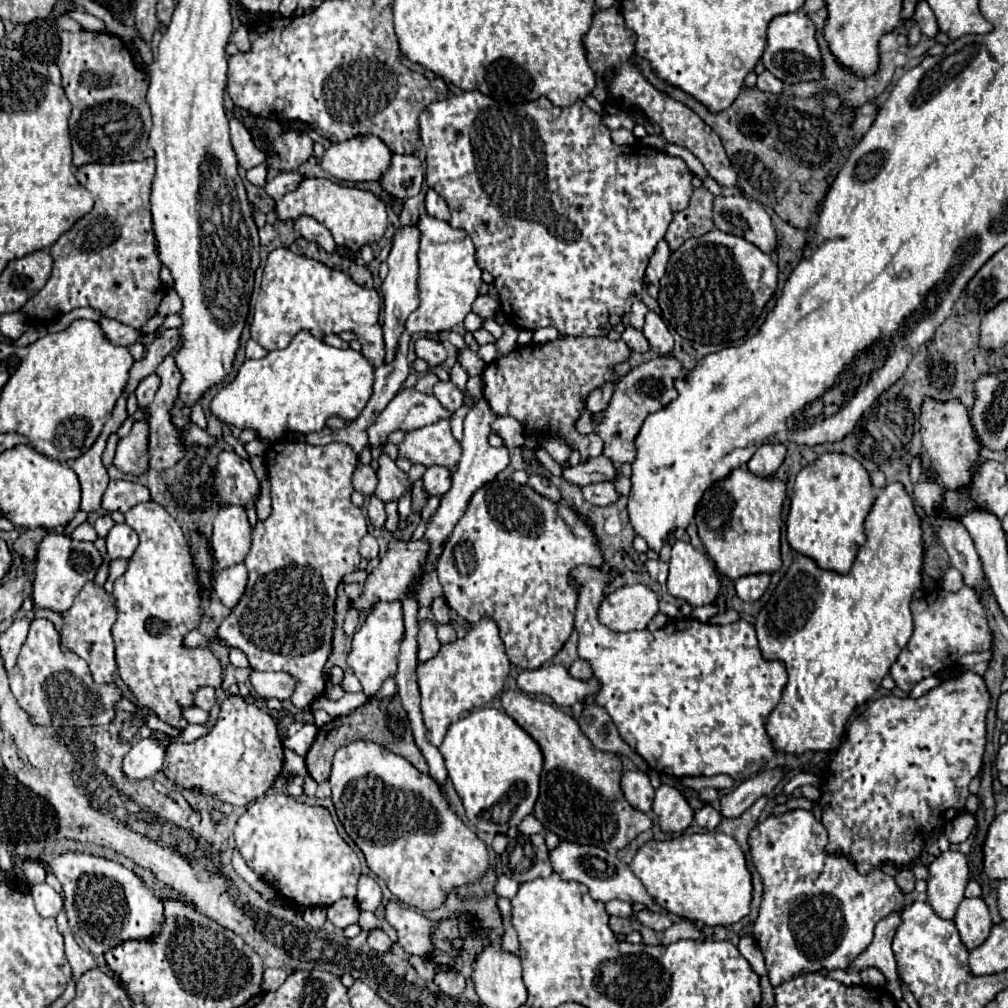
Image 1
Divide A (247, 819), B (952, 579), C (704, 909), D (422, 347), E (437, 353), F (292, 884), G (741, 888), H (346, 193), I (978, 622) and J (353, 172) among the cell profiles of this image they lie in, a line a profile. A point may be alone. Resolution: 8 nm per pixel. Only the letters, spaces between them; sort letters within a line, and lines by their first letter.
A F
B
C G
D E
H
I
J

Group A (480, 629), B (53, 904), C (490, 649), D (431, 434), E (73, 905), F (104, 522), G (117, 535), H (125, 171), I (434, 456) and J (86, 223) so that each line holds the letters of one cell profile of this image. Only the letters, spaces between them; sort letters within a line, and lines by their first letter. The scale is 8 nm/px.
A C
B
D I
E
F
G
H J

